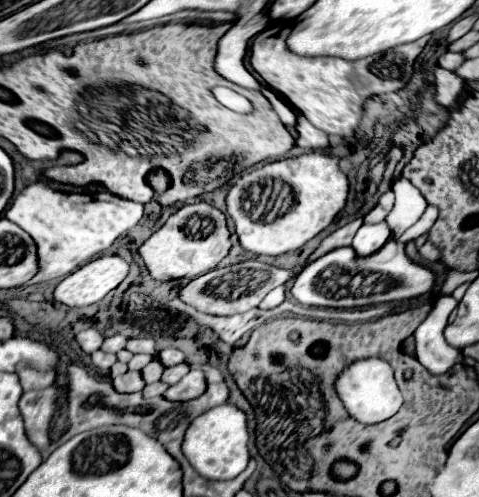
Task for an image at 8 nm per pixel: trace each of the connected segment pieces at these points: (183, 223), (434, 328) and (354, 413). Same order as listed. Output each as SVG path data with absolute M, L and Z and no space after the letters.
M206 202L184 204L176 214L172 214L166 224L156 230L140 248L150 276L154 280L176 280L176 278L196 278L204 272L216 268L216 264L230 250L230 232L226 228L226 218L220 210Z
M452 295L439 296L428 318L418 326L416 358L434 376L448 372L450 366L460 362L460 350L448 346L442 334L448 324L448 316L456 306L458 300L454 300Z
M382 358L354 360L334 382L348 416L360 424L378 424L395 415L403 404L403 396L395 382L394 371Z

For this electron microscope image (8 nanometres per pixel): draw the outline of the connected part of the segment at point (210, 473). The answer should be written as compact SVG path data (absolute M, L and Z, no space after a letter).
M222 404L222 406L210 408L208 412L196 416L184 432L182 454L186 456L190 466L208 480L236 478L250 460L246 414L234 404Z

